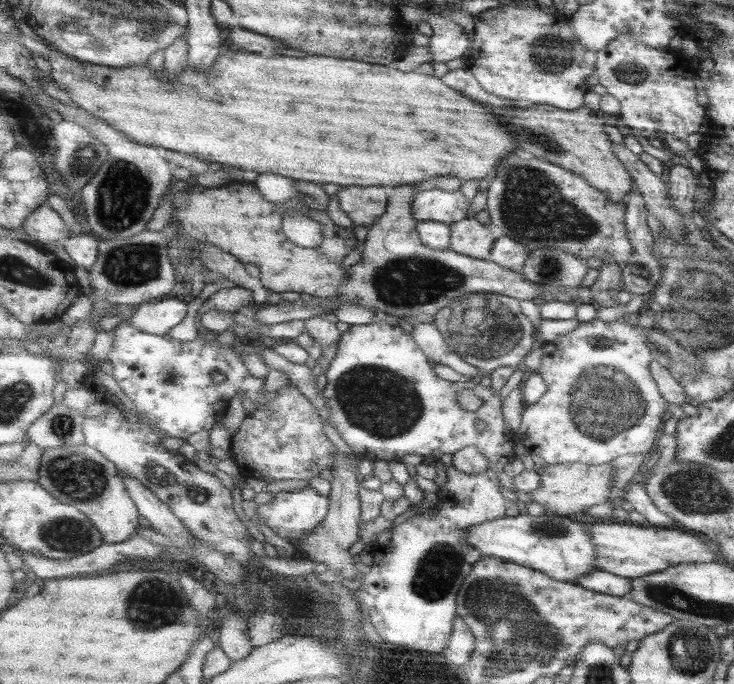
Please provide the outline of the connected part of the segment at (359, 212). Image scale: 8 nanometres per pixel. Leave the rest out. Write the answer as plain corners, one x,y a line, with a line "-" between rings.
349,186
337,192
341,210
351,218
351,222
373,226
381,216
387,214
389,198
385,188
359,188

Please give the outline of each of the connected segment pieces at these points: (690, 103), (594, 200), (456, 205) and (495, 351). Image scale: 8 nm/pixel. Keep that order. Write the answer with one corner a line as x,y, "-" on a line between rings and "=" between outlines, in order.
623,32
617,40
613,40
613,44
609,44
609,48
603,48
597,54
599,84
607,88
607,94
613,94
621,100
623,122
629,128
633,128
637,136
643,136
645,140
657,132
667,132
685,142
685,138
691,136
693,132
701,132
701,120
705,120
705,112
709,112
709,108
701,104
701,96
697,96
695,78
703,78
701,76
703,72
705,66
699,64
695,58
691,58
687,50
673,52
671,48
667,50
649,48
645,46
645,42
641,42
641,38
635,38
633,32
=
517,150
499,166
497,176
487,188
487,210
491,222
501,228
503,236
511,236
525,248
561,248
583,260
615,258
621,270
633,260
633,240
629,238
625,200
611,200
605,190
597,190
589,180
573,170
545,162
543,158
=
425,190
415,198
413,204
413,216
419,222
445,222
445,224
457,224
461,220
467,220
469,208
473,200
467,200
465,194
447,192
447,190
=
473,292
471,296
453,300
449,306
435,314
433,324
445,334
453,352
487,374
499,366
521,366
525,356
537,348
537,330
521,312
521,300
495,292

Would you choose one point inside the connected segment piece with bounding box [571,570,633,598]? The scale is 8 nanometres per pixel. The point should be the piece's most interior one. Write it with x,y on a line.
603,582

